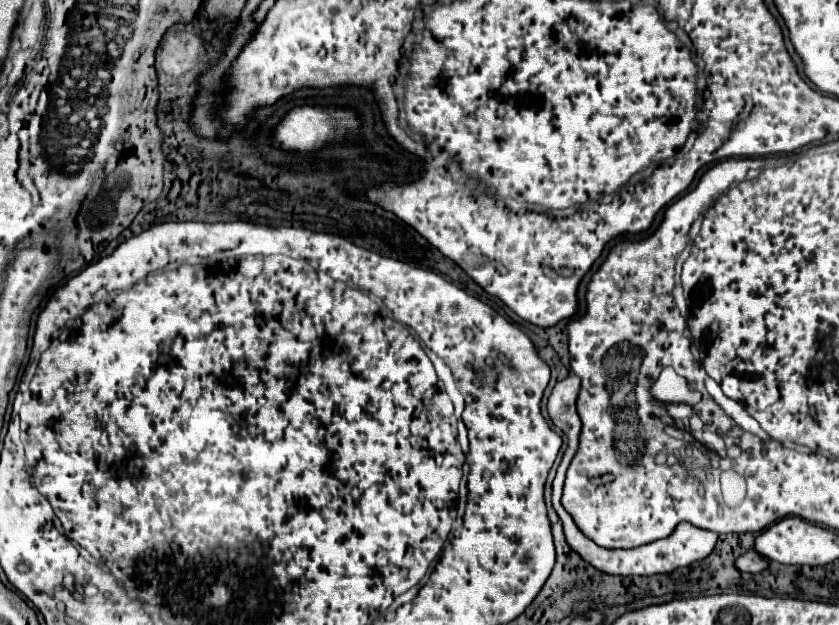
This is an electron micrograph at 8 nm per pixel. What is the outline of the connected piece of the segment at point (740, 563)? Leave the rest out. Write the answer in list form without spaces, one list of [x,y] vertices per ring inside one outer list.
[[[749,550],[735,560],[735,568],[739,568],[741,572],[751,572],[751,574],[757,574],[757,572],[765,570],[767,564],[769,564],[769,560],[759,556],[755,550]]]

